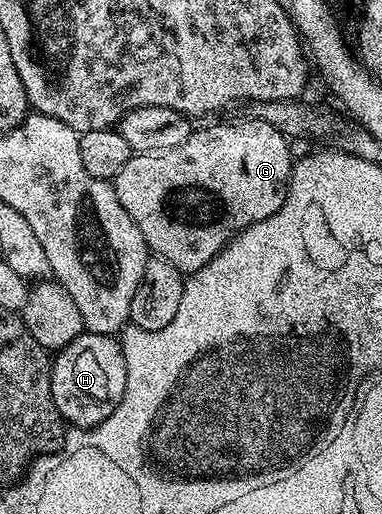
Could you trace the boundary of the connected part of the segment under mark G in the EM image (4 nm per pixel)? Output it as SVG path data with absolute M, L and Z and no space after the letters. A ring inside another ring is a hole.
M257 119L245 120L235 125L195 128L180 147L172 147L167 153L131 155L120 175L114 177L112 184L116 199L120 199L120 207L128 211L132 223L140 227L147 250L153 256L172 263L183 275L203 269L236 234L252 227L252 223L260 223L260 219L276 215L290 190L291 142L268 123Z

